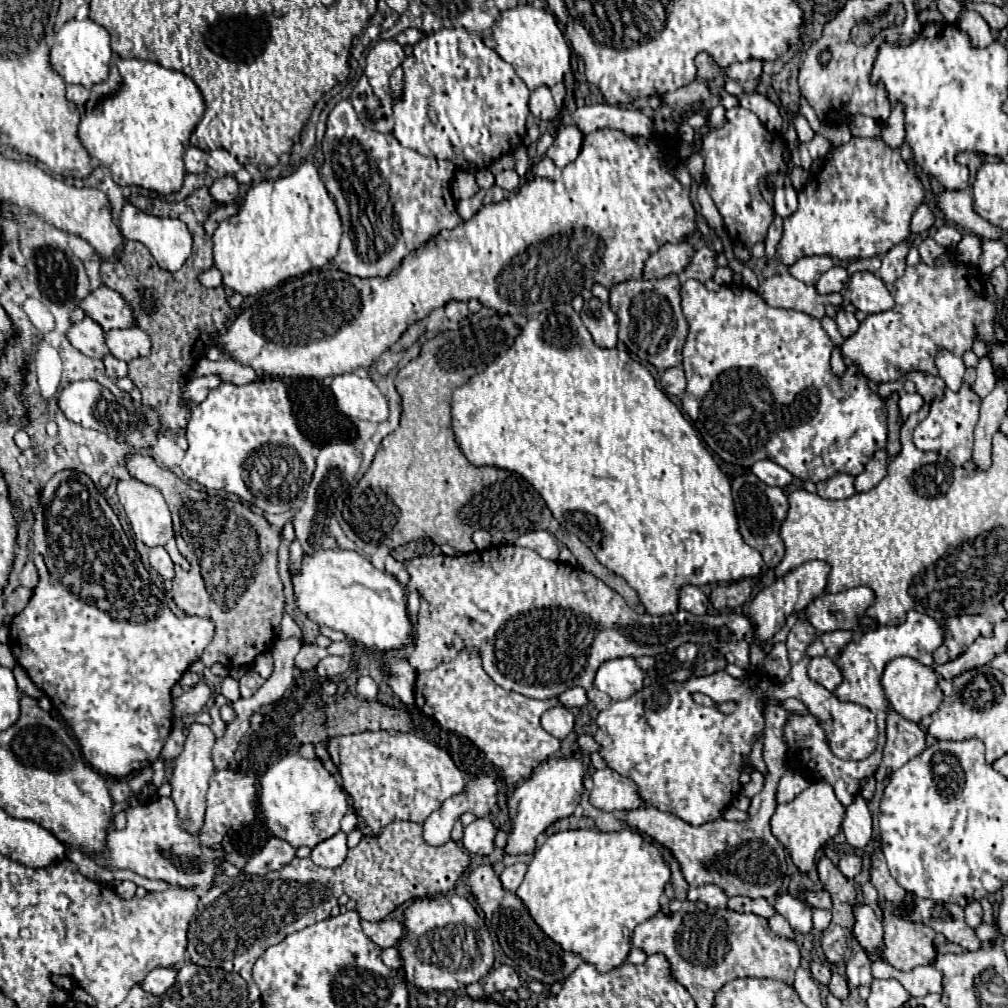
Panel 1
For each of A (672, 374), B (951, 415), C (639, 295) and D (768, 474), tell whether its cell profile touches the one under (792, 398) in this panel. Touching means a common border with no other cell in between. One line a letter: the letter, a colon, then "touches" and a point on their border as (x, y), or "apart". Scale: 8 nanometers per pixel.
A: touches (685, 379)
B: apart
C: touches (687, 323)
D: touches (775, 463)

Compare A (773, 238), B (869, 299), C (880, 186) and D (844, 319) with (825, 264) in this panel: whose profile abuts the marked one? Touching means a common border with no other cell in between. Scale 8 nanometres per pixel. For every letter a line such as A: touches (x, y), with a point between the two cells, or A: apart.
A: apart
B: apart
C: touches (814, 254)
D: apart

